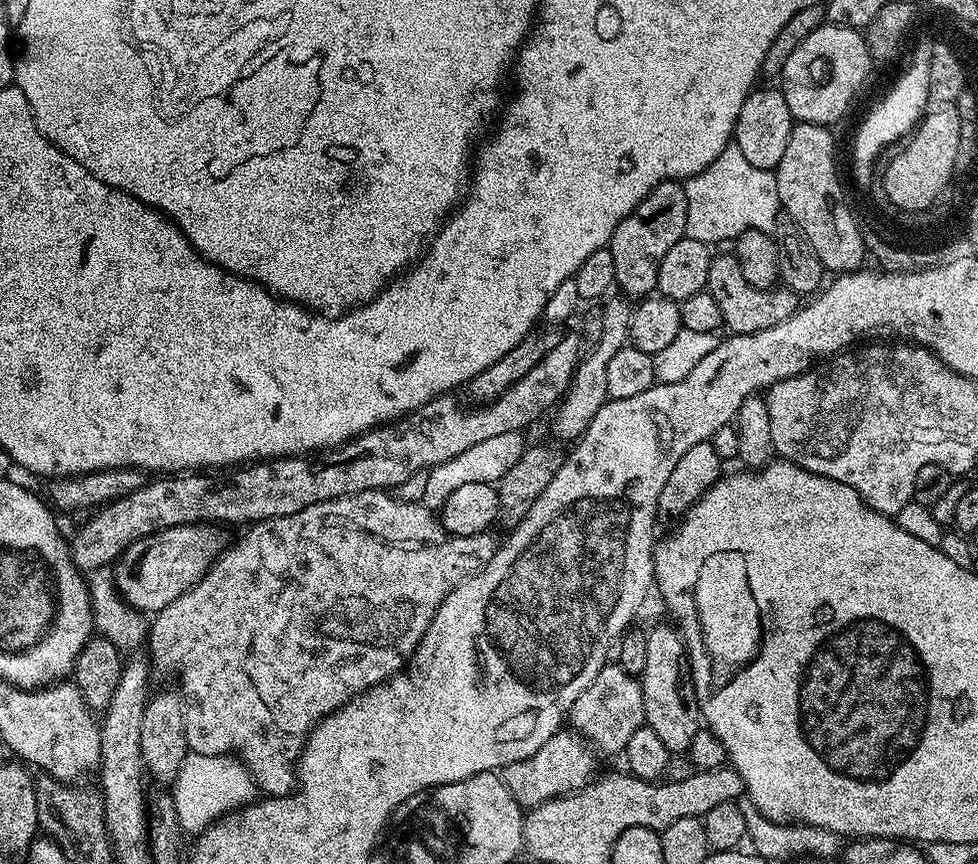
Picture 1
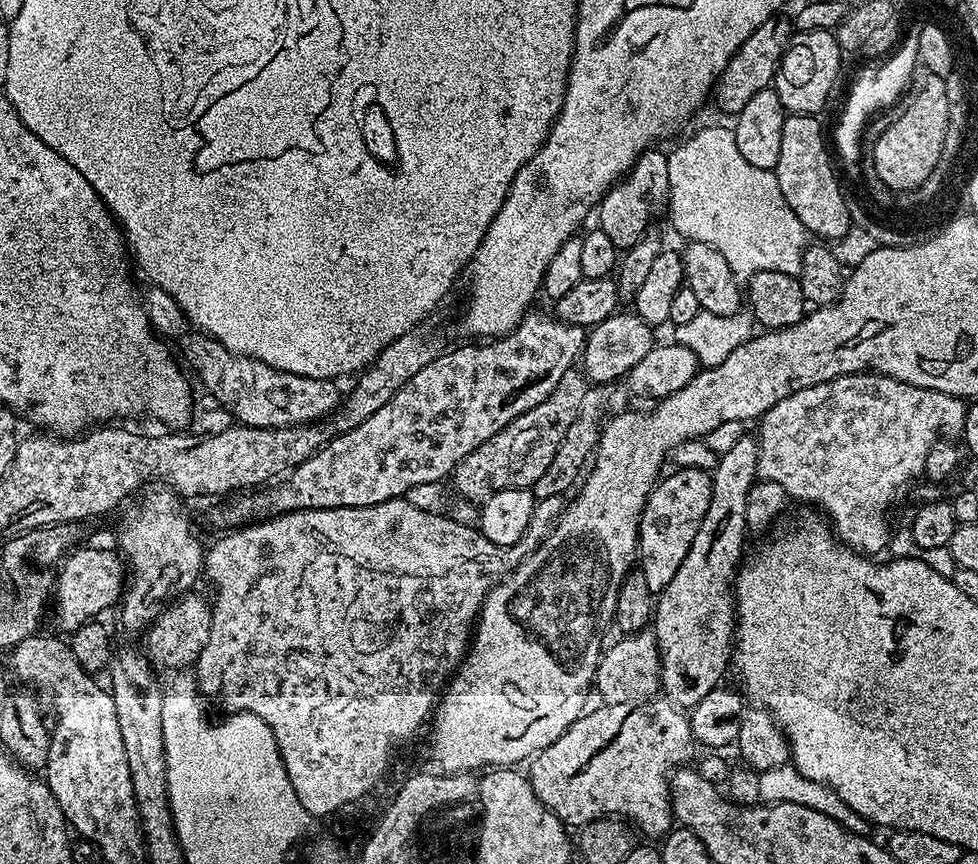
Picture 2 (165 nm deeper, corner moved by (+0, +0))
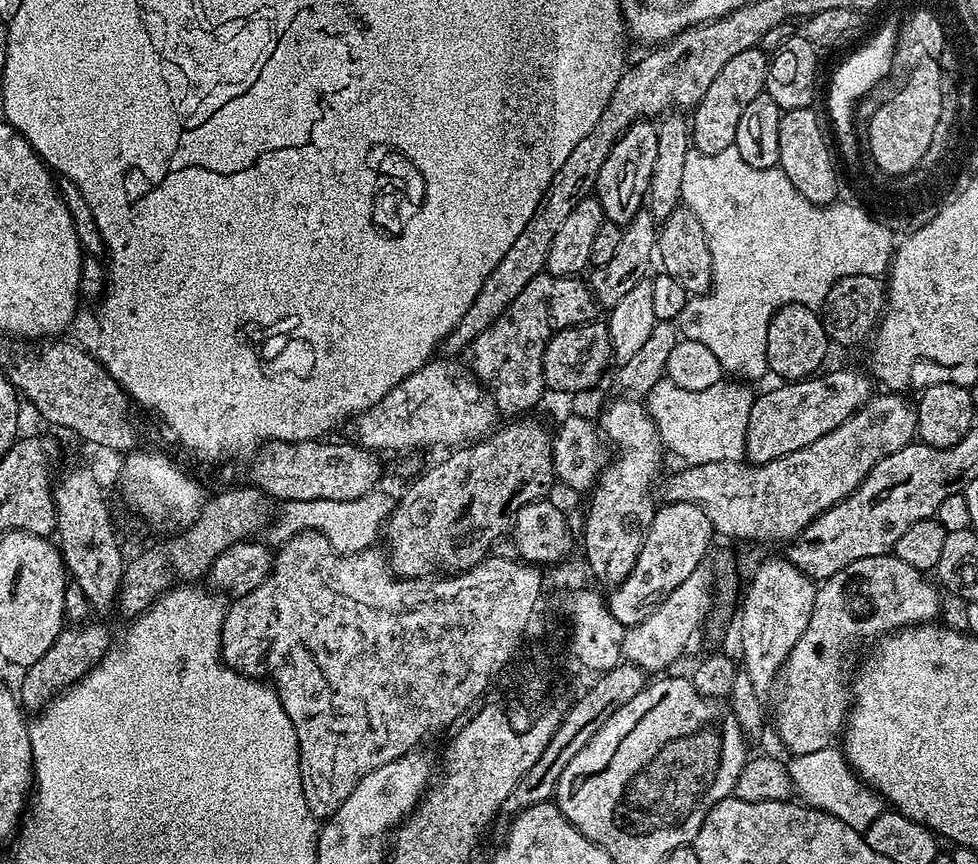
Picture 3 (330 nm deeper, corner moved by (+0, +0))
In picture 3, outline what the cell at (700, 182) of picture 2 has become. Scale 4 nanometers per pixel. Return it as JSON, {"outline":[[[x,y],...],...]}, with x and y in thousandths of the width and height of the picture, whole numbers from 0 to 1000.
{"outline":[[[749,169],[742,174],[734,174],[734,178],[722,178],[704,174],[701,178],[701,193],[697,197],[697,233],[718,257],[718,266],[722,266],[722,280],[726,285],[728,295],[728,331],[723,340],[712,340],[704,346],[703,353],[697,359],[693,372],[693,384],[700,394],[716,396],[734,414],[739,429],[745,436],[753,438],[755,433],[767,431],[770,426],[779,426],[784,422],[783,410],[783,382],[787,377],[787,368],[802,352],[822,352],[825,356],[837,358],[842,353],[845,340],[862,322],[862,319],[900,319],[909,309],[910,297],[914,291],[913,270],[909,264],[900,259],[895,250],[884,243],[878,235],[852,234],[842,238],[829,236],[820,225],[812,220],[808,206],[798,198],[797,193],[772,194],[763,188],[759,188],[759,178]]]}

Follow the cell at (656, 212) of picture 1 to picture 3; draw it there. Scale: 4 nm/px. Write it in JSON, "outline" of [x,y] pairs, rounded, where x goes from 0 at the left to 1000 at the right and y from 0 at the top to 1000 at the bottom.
{"outline":[[[650,140],[630,161],[620,188],[616,188],[616,197],[607,209],[607,229],[616,238],[621,258],[640,262],[660,240],[665,201],[669,201],[669,183],[673,183],[671,150],[670,142]]]}

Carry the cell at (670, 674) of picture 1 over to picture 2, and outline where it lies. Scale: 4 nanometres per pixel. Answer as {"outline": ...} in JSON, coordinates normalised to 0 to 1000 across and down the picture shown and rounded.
{"outline":[[[762,502],[746,516],[746,521],[735,524],[732,542],[726,549],[726,586],[722,586],[722,600],[706,627],[706,638],[697,646],[693,664],[685,669],[685,678],[673,686],[669,694],[669,730],[671,751],[675,755],[675,795],[678,804],[692,819],[706,822],[726,799],[737,795],[740,777],[745,777],[746,765],[751,759],[751,728],[753,725],[753,701],[751,698],[751,677],[754,661],[762,647],[761,619],[766,619],[763,588],[767,567],[775,556],[777,539],[777,515],[774,506]]]}

